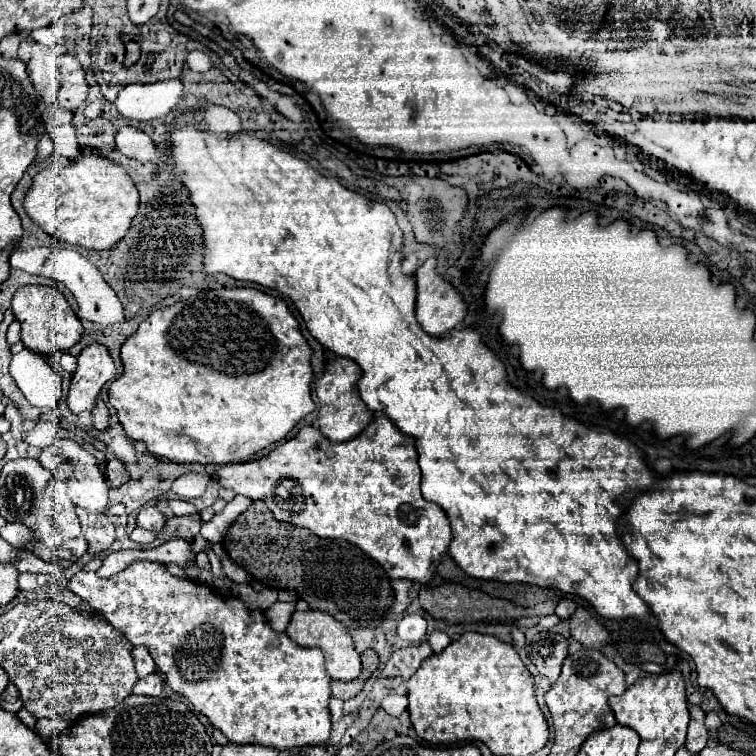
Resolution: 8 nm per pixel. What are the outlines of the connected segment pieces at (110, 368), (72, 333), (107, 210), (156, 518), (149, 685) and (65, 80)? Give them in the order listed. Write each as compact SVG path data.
M103 344L85 346L79 354L79 366L71 378L67 406L73 414L93 410L101 388L117 378L115 364Z
M27 286L19 288L11 300L11 308L15 318L21 324L21 342L37 354L53 354L67 352L73 344L79 342L83 334L83 326L77 314L67 304L65 296L51 286Z
M83 148L79 158L69 160L67 166L47 166L41 172L37 172L23 200L23 206L29 218L57 240L91 250L109 250L127 234L127 228L131 226L131 220L137 214L139 192L121 164L111 162L109 158L101 156L97 150Z
M143 506L141 512L137 514L137 526L151 530L151 532L159 532L165 524L165 516L155 508L155 506Z
M153 672L151 676L141 678L135 686L133 686L133 694L143 694L143 696L159 696L163 692L163 680L157 672Z
M73 54L59 56L59 72L61 72L59 106L65 110L75 110L87 98L85 72Z

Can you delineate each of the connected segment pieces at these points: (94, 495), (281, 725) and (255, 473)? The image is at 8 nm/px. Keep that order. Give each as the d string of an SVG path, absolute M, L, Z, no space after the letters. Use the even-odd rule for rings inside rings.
M55 440L51 446L43 448L39 462L55 478L67 480L67 484L69 484L67 492L69 492L69 498L73 500L75 506L79 506L87 512L93 512L93 514L105 514L105 510L109 508L109 498L107 498L109 486L107 486L105 476L101 474L99 466L97 466L97 460L87 450L83 450L77 442L73 442L73 440Z
M135 562L131 566L127 566L123 572L111 576L111 578L99 578L95 572L83 572L79 570L67 584L67 588L77 594L83 602L87 602L95 612L99 612L111 626L119 628L123 632L123 636L133 644L133 646L147 646L147 650L151 652L151 658L155 660L157 668L161 672L165 672L165 680L169 684L171 690L175 690L177 694L185 696L189 700L189 704L201 712L203 716L209 718L209 722L219 728L229 742L235 744L261 744L261 746L269 746L275 750L287 750L293 746L311 746L311 744L325 744L329 740L329 730L331 730L331 716L329 716L329 698L331 698L331 690L329 690L329 682L331 676L325 670L325 662L323 662L323 652L319 648L303 648L297 646L287 634L275 632L263 610L251 610L245 606L245 602L241 602L239 598L223 598L219 596L215 590L211 590L209 586L197 584L197 582L189 582L177 576L171 576L159 562Z
M377 416L357 438L349 440L349 442L341 442L341 444L331 444L317 428L313 426L303 426L297 436L293 436L291 440L279 444L275 450L271 450L269 454L257 458L257 460L251 460L251 462L239 462L239 464L227 464L227 466L219 466L217 470L217 480L223 488L231 488L235 490L237 494L243 494L251 500L263 500L269 510L273 512L273 516L277 520L285 520L285 522L291 522L295 526L303 526L303 528L309 528L313 534L317 534L319 538L341 538L341 540L347 540L355 546L359 546L367 556L371 556L373 560L377 560L383 570L387 572L389 578L407 578L407 580L417 580L421 584L429 582L433 576L435 576L435 570L441 562L441 556L449 550L449 544L453 540L453 530L451 530L451 524L449 524L449 518L447 514L443 512L441 506L435 506L433 502L427 502L421 494L421 468L417 464L417 448L415 448L415 438L399 432L399 428L395 428L395 424L391 424L391 420L387 416Z

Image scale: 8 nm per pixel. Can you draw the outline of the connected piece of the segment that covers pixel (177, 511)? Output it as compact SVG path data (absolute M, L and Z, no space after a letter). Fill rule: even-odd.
M167 500L167 504L169 504L169 508L171 508L171 512L173 512L175 516L185 516L185 514L195 514L195 512L197 512L195 506L193 506L191 502L183 502L183 500Z

